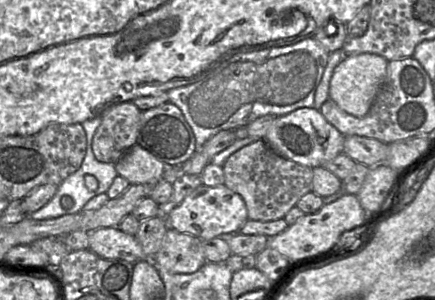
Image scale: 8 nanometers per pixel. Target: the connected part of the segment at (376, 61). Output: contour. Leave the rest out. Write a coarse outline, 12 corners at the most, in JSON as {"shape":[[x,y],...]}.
{"shape":[[346,56],[331,77],[329,99],[365,116],[386,79],[388,62]]}

